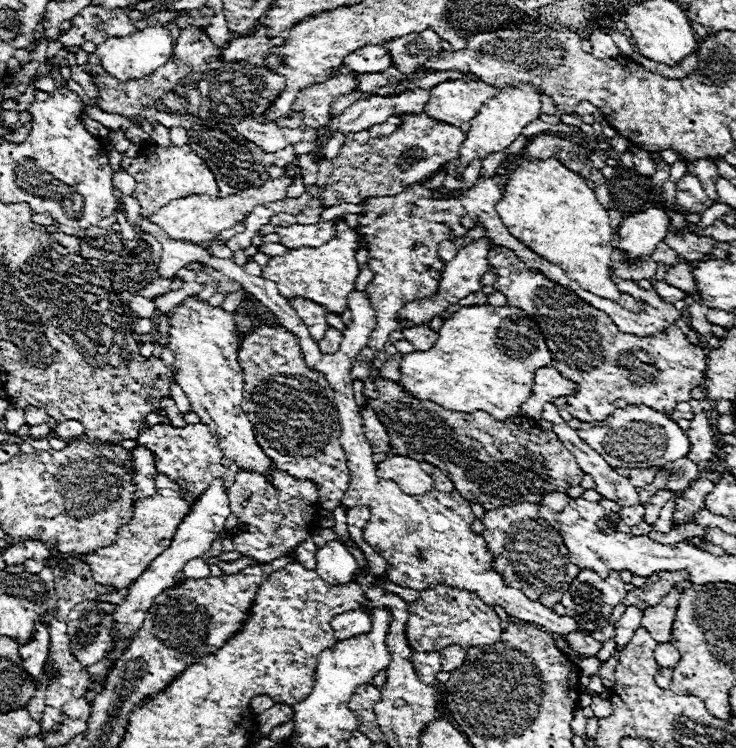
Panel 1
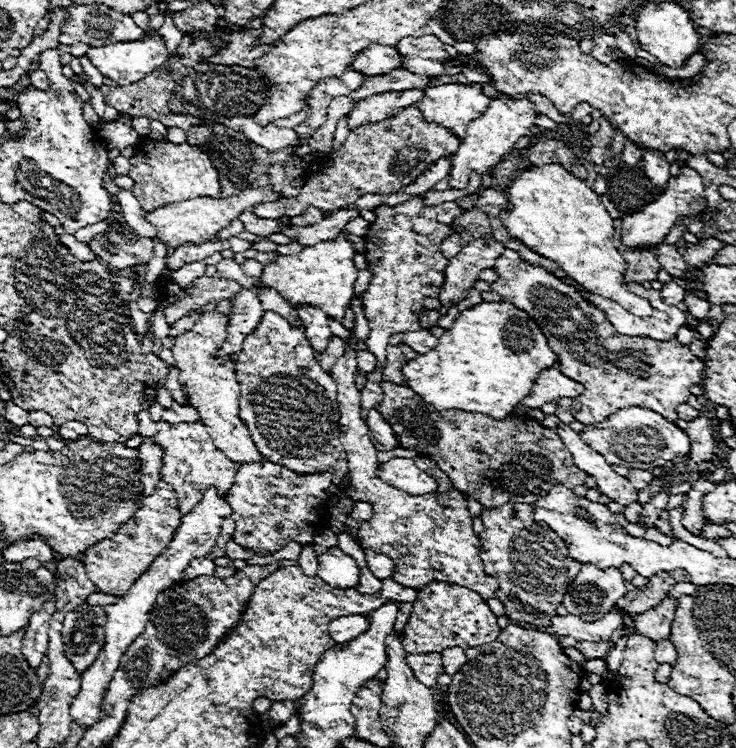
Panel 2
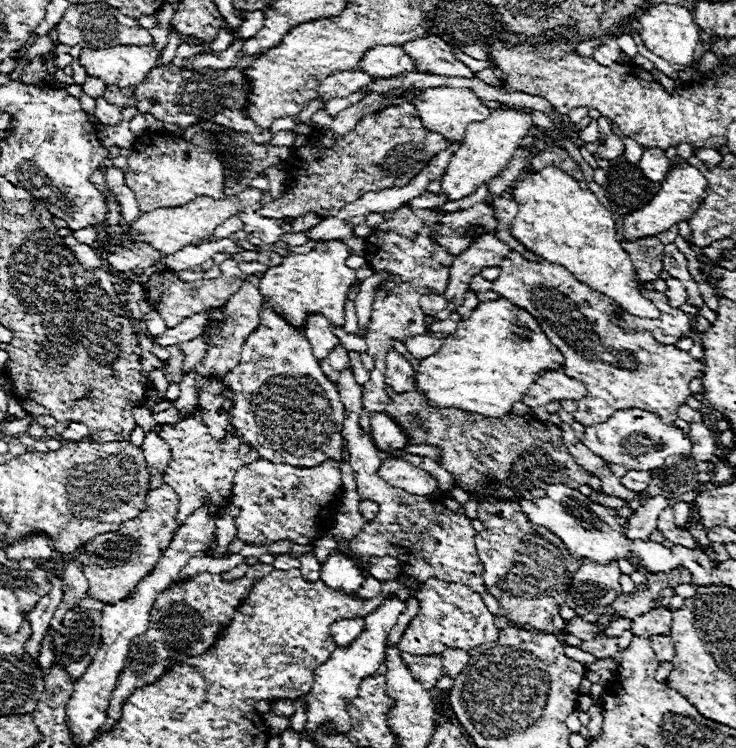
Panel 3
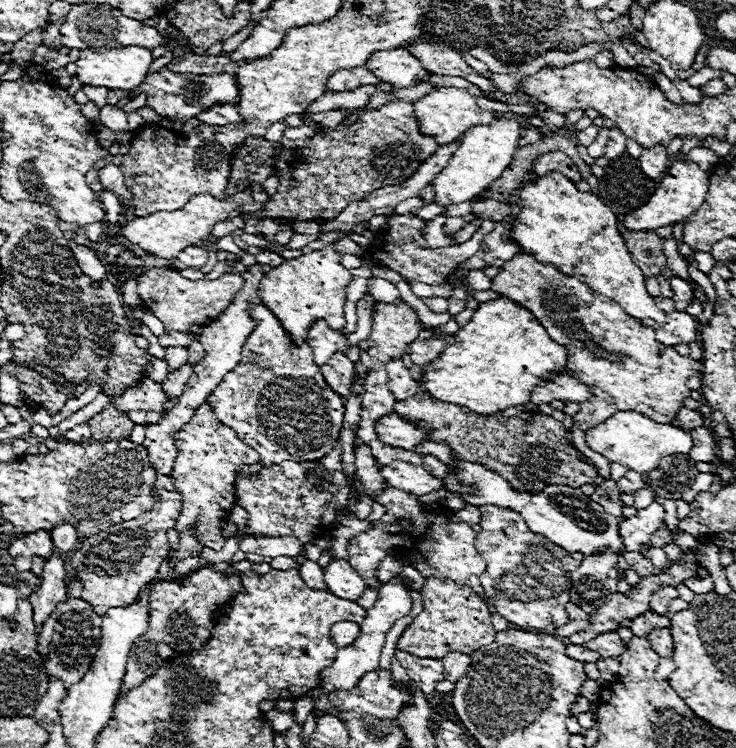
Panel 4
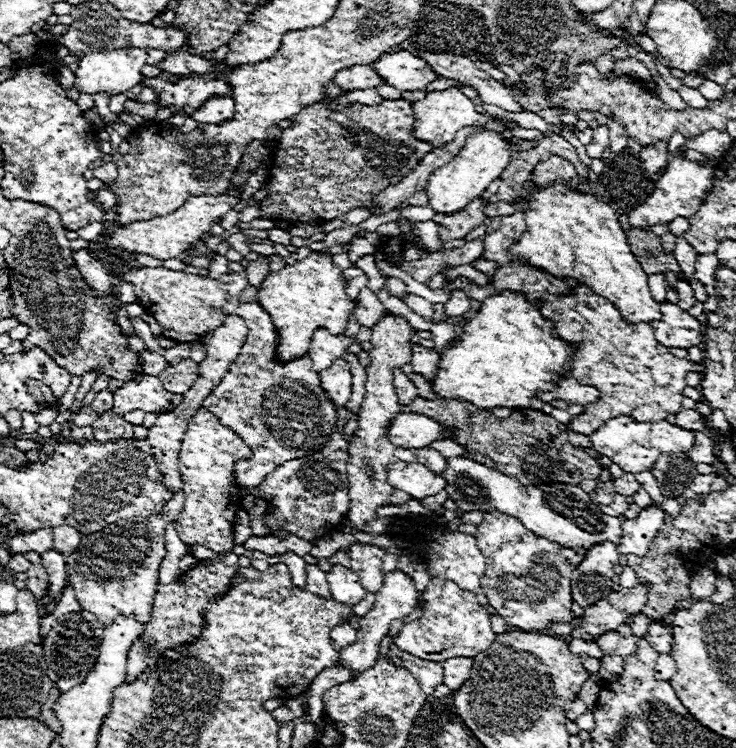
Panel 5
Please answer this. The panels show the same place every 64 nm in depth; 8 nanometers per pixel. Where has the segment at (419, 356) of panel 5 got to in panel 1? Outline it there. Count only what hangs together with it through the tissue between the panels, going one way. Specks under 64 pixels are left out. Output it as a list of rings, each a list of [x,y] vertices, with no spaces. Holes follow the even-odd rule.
[[[422,324],[422,326],[414,326],[414,328],[406,328],[404,332],[404,340],[408,340],[416,350],[430,350],[436,340],[438,340],[438,332],[432,332],[430,326]]]

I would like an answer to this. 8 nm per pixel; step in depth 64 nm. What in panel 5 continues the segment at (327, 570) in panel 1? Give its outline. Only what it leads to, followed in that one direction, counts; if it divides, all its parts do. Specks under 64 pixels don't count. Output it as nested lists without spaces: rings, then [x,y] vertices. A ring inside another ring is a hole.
[[[340,564],[332,566],[332,570],[326,574],[326,578],[330,584],[332,598],[338,600],[340,604],[354,606],[366,596],[366,590],[362,588],[360,578],[350,568],[344,568]]]

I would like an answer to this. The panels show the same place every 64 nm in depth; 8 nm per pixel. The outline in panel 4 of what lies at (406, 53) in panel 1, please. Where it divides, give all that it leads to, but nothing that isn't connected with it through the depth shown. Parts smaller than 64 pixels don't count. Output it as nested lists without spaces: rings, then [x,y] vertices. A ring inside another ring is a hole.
[[[422,42],[422,44],[408,46],[408,52],[412,56],[416,56],[428,72],[440,74],[440,76],[460,76],[460,78],[466,78],[468,82],[476,84],[482,90],[484,96],[488,96],[488,92],[496,92],[498,90],[492,80],[488,80],[484,74],[474,72],[474,68],[470,68],[460,54],[456,54],[454,50],[450,50],[446,46]]]

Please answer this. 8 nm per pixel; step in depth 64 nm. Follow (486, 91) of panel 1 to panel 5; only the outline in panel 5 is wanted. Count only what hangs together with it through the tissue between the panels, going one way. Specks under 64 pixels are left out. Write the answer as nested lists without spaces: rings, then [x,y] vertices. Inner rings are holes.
[[[448,88],[440,92],[428,92],[424,100],[418,100],[412,104],[414,110],[414,136],[418,140],[426,140],[428,144],[434,144],[434,148],[440,148],[442,144],[448,144],[454,140],[456,132],[464,126],[484,126],[490,120],[490,114],[478,114],[476,106],[470,98],[466,98],[458,88]]]

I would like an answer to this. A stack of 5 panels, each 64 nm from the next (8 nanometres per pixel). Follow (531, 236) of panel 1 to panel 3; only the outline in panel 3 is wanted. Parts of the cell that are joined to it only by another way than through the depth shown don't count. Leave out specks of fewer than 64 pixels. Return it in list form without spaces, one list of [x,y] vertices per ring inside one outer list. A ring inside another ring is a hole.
[[[544,168],[542,172],[534,172],[518,180],[512,190],[512,196],[518,202],[518,214],[510,224],[510,234],[520,244],[526,244],[526,248],[530,248],[530,252],[534,252],[540,260],[564,266],[576,280],[584,282],[596,292],[610,296],[632,316],[640,316],[640,318],[660,318],[662,316],[662,312],[648,298],[640,294],[642,282],[636,278],[632,260],[616,238],[616,222],[610,210],[604,208],[590,190],[580,188],[580,184],[560,168]]]

